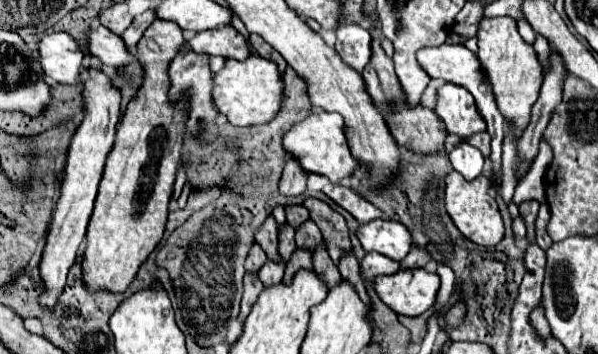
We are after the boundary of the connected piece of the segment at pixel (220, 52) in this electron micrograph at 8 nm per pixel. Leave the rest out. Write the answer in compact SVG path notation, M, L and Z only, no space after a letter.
M231 24L207 32L197 32L195 36L183 42L181 50L195 50L195 52L205 52L211 56L225 56L235 60L245 60L251 56L247 48L247 38L241 32L237 32Z

